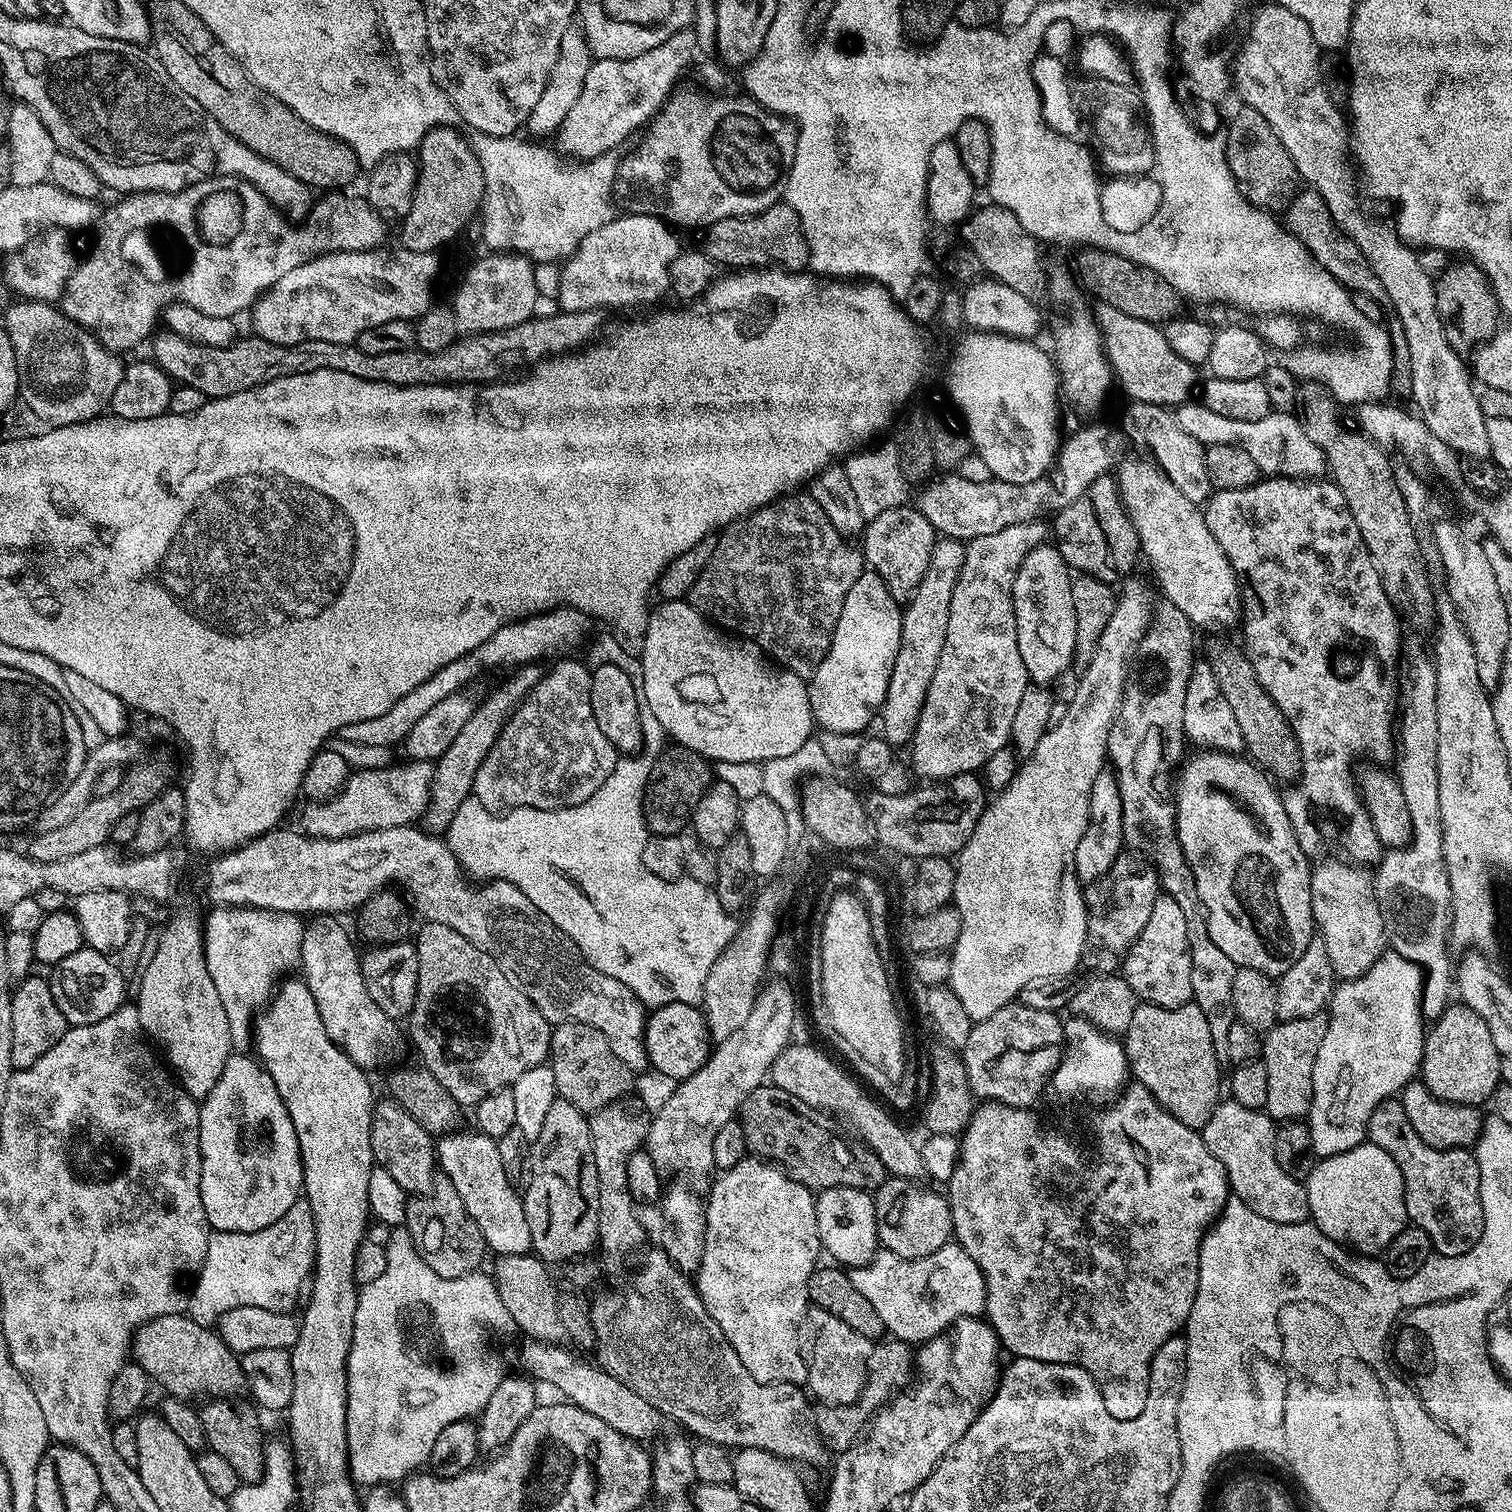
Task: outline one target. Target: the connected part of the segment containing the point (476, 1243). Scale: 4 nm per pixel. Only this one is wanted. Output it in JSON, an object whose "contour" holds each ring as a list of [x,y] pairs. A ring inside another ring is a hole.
{"contour":[[[447,1178],[437,1179],[427,1196],[413,1196],[409,1199],[406,1210],[406,1229],[413,1246],[422,1261],[434,1270],[435,1274],[458,1278],[467,1272],[477,1271],[484,1260],[486,1245],[482,1238],[482,1230],[470,1218],[466,1206],[462,1206],[462,1198],[458,1198],[458,1190],[454,1190]]]}

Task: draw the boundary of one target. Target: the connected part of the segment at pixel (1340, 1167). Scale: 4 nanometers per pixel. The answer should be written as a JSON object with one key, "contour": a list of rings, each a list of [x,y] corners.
{"contour":[[[1365,1142],[1342,1154],[1317,1159],[1313,1163],[1306,1187],[1308,1189],[1308,1215],[1311,1223],[1316,1224],[1318,1230],[1326,1234],[1326,1238],[1330,1238],[1339,1246],[1351,1246],[1357,1253],[1383,1253],[1388,1243],[1409,1223],[1404,1201],[1402,1170],[1398,1170],[1398,1162],[1394,1162],[1390,1153],[1382,1150],[1382,1146],[1377,1144]]]}

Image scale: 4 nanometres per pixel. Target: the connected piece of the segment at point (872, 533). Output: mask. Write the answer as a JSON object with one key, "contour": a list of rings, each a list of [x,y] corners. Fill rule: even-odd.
{"contour":[[[901,506],[882,510],[882,514],[871,517],[862,533],[862,539],[867,567],[877,572],[883,580],[900,580],[902,587],[911,589],[914,582],[919,582],[922,574],[926,574],[926,566],[930,566],[930,554],[936,545],[938,533],[921,514],[919,507]]]}

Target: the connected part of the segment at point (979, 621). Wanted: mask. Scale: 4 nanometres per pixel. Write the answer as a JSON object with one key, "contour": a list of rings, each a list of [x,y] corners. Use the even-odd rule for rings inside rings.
{"contour":[[[1035,519],[1027,524],[1011,524],[1006,526],[1006,530],[998,530],[998,534],[975,536],[967,541],[960,577],[950,598],[946,642],[942,646],[942,656],[938,658],[930,690],[926,690],[916,732],[910,741],[910,767],[917,777],[929,776],[929,781],[943,782],[963,772],[976,772],[991,756],[1009,747],[1018,702],[1022,702],[1024,695],[1030,691],[1026,662],[1022,662],[1022,654],[1018,654],[1018,626],[1014,618],[1012,587],[1026,553],[1037,544],[1045,543],[1049,535],[1049,525],[1040,523],[1044,522]]]}

